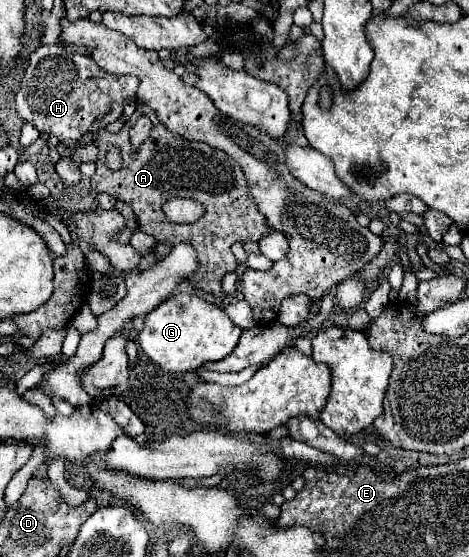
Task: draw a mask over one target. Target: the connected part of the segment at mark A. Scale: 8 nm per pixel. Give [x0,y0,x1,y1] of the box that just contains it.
[93,106,269,296]

